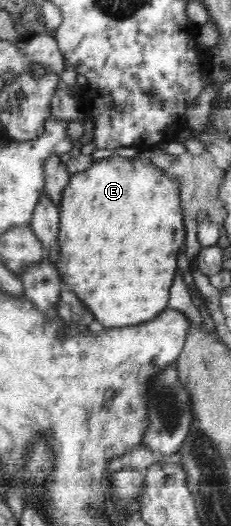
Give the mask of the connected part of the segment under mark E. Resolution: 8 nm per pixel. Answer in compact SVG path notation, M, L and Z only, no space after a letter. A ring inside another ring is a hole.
M115 155L111 158L93 161L93 163L79 173L71 175L69 183L63 189L63 195L59 203L59 231L56 236L56 245L59 246L59 259L56 260L56 269L63 277L67 285L73 287L75 295L87 306L94 319L107 327L127 327L145 323L143 319L153 319L167 307L169 299L169 289L175 279L177 271L177 257L181 253L181 247L185 244L185 210L181 206L181 196L179 196L179 182L177 178L170 178L164 170L151 164L149 159L139 160L139 158L125 158Z

